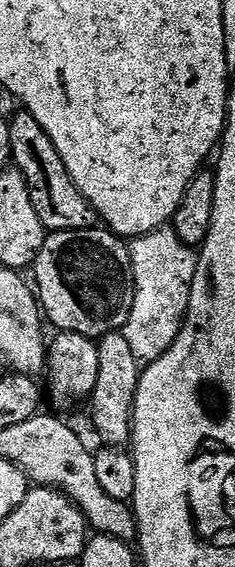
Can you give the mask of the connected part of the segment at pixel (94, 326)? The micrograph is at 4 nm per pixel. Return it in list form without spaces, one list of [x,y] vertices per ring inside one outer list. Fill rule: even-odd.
[[[110,230],[57,231],[48,234],[41,253],[33,264],[34,286],[46,322],[55,326],[56,332],[81,333],[96,341],[114,331],[122,331],[129,321],[135,296],[135,274],[131,264],[131,248],[120,236]]]

